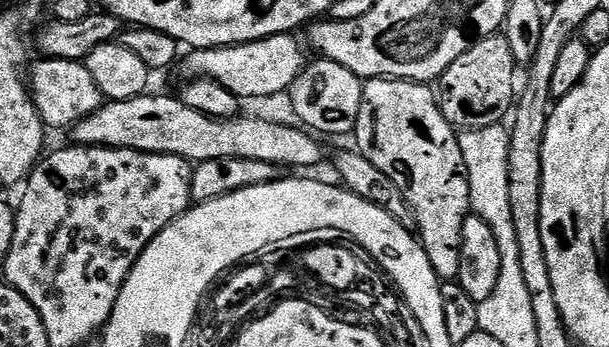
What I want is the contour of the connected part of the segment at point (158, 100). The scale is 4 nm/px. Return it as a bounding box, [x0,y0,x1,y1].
[74,95,323,169]

